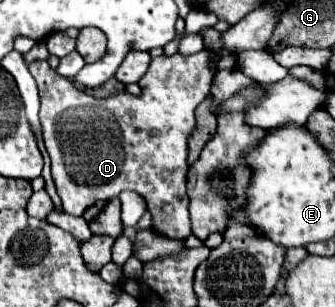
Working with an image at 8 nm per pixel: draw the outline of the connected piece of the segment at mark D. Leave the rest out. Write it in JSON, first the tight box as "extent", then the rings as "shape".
{"extent":[29,50,215,240],"shape":[[[201,50],[197,54],[191,54],[191,56],[183,56],[183,54],[173,54],[173,56],[157,56],[151,60],[151,66],[147,70],[147,74],[139,80],[139,86],[141,86],[141,94],[139,96],[131,96],[129,92],[123,92],[123,94],[115,94],[111,98],[105,98],[105,100],[97,100],[89,94],[85,94],[83,90],[79,90],[69,78],[63,78],[59,76],[47,60],[35,60],[29,64],[29,72],[31,76],[35,78],[37,86],[39,86],[39,96],[41,96],[41,112],[39,112],[39,118],[41,118],[41,126],[43,126],[43,140],[45,140],[45,148],[51,156],[51,174],[53,174],[53,180],[55,180],[55,186],[57,186],[57,194],[63,202],[63,210],[71,216],[83,216],[83,212],[93,206],[95,202],[99,200],[107,200],[107,194],[119,194],[121,190],[133,190],[137,194],[141,194],[145,200],[147,200],[147,208],[149,212],[153,214],[153,230],[157,230],[159,234],[163,236],[169,236],[169,238],[179,238],[179,240],[185,240],[187,236],[191,236],[191,218],[189,218],[189,198],[187,198],[187,192],[185,192],[185,182],[187,182],[187,170],[189,170],[189,164],[187,164],[187,138],[191,134],[191,130],[195,128],[195,108],[209,96],[211,92],[211,82],[213,82],[213,76],[215,76],[215,66],[211,62],[211,54],[209,50]]]}

